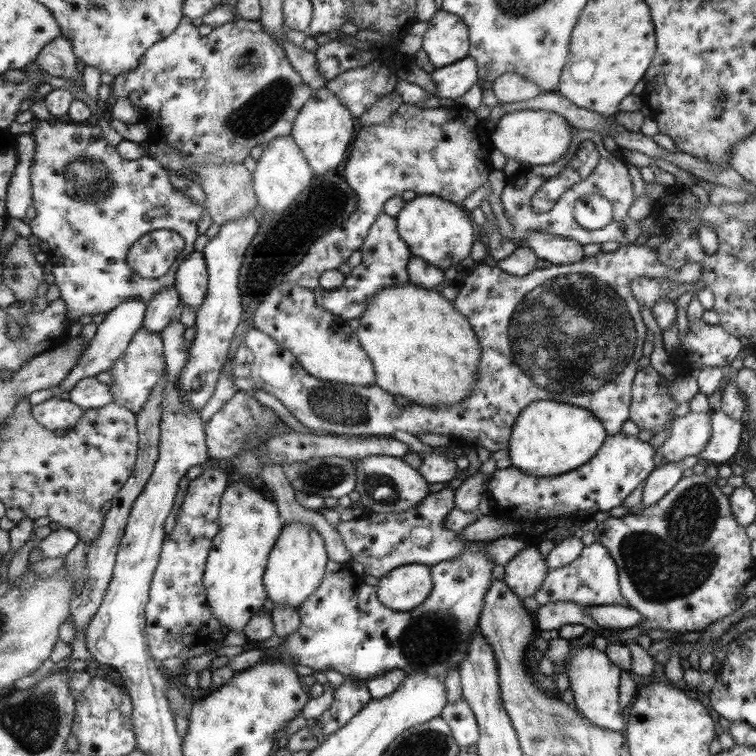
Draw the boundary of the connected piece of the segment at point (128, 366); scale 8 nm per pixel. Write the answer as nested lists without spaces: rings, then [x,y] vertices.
[[[143,325],[141,330],[133,336],[125,355],[119,358],[108,371],[113,376],[110,386],[112,396],[114,396],[112,402],[124,405],[134,413],[139,413],[148,402],[149,396],[152,395],[152,390],[161,382],[165,368],[165,347],[160,333],[154,334],[146,330]]]

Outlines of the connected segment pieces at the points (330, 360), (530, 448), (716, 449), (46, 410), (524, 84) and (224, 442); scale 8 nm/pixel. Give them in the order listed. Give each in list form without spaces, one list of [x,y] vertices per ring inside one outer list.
[[[280,284],[268,291],[253,317],[253,328],[269,333],[279,345],[290,349],[310,376],[356,387],[370,387],[376,380],[373,361],[361,347],[355,330],[340,316],[321,308],[313,289]]]
[[[537,400],[525,408],[509,438],[510,466],[530,476],[558,476],[585,465],[608,437],[604,424],[587,408],[552,400]]]
[[[721,411],[713,420],[711,429],[709,443],[698,458],[719,466],[728,462],[738,450],[742,450],[742,437],[746,435],[747,427],[744,422]]]
[[[53,396],[32,406],[32,415],[37,419],[38,424],[53,430],[72,428],[83,412],[83,408],[74,404],[73,401],[61,399],[59,396]]]
[[[504,74],[492,84],[492,90],[498,102],[520,102],[521,100],[532,100],[542,94],[538,85],[519,74]]]
[[[254,390],[237,391],[237,393],[222,405],[222,408],[213,414],[213,417],[206,423],[206,446],[209,448],[209,455],[212,460],[228,460],[244,448],[246,440],[258,434],[260,438],[266,438],[270,434],[282,434],[286,424],[272,412],[269,407],[264,408],[256,398]]]

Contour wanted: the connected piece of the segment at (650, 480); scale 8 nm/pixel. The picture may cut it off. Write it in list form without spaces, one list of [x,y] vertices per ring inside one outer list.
[[[669,462],[655,467],[646,478],[647,484],[644,486],[641,501],[641,504],[645,506],[643,510],[648,508],[647,506],[658,502],[664,494],[677,485],[677,482],[680,482],[684,468],[682,462]]]

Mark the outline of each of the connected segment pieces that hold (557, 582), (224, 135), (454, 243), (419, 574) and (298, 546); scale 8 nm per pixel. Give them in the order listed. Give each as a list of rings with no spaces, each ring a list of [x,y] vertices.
[[[598,542],[585,546],[581,555],[574,562],[562,568],[551,569],[545,579],[545,584],[534,597],[539,605],[568,601],[582,606],[608,604],[631,606],[621,593],[619,572],[615,560],[611,557],[608,549]]]
[[[183,18],[177,26],[177,31],[160,43],[153,44],[152,47],[146,51],[143,60],[137,70],[127,72],[126,74],[119,74],[111,82],[114,98],[128,98],[130,94],[138,94],[141,116],[146,120],[146,126],[152,133],[155,142],[165,142],[170,148],[179,150],[181,158],[185,160],[185,167],[189,172],[197,172],[203,166],[221,166],[231,164],[231,162],[240,162],[250,156],[252,148],[260,144],[268,144],[272,140],[279,138],[279,136],[288,136],[293,131],[293,124],[296,120],[300,110],[308,102],[309,98],[314,93],[314,90],[302,80],[301,73],[296,72],[288,57],[285,49],[278,45],[265,30],[262,30],[261,24],[258,20],[248,20],[234,18],[227,22],[224,26],[215,27],[213,32],[208,36],[200,36],[194,22],[188,18]]]
[[[417,195],[414,199],[405,201],[396,220],[398,233],[412,250],[413,256],[422,258],[444,272],[452,266],[460,269],[461,262],[470,256],[470,248],[473,248],[476,241],[474,226],[466,212],[462,212],[453,201],[444,200],[440,196]]]
[[[405,564],[379,579],[377,587],[377,596],[386,608],[408,612],[429,598],[432,572],[426,564]]]
[[[292,523],[282,529],[277,544],[269,555],[264,583],[273,606],[291,606],[298,609],[317,592],[325,578],[326,564],[325,540],[315,528],[302,523]]]

